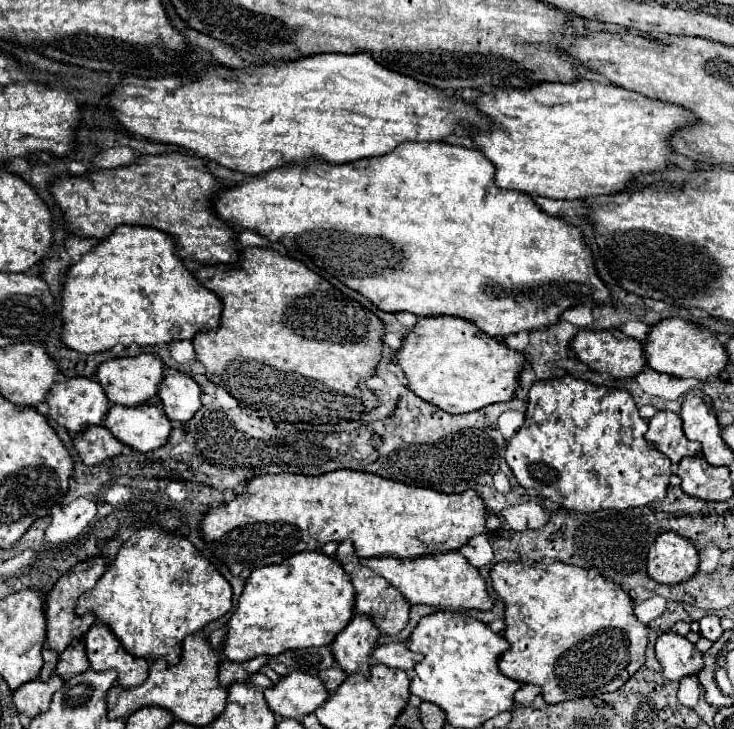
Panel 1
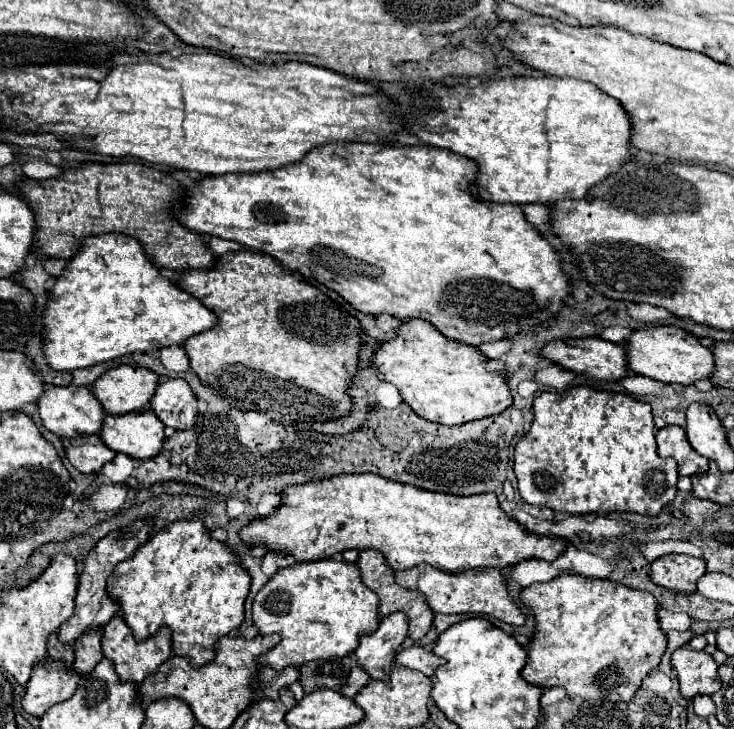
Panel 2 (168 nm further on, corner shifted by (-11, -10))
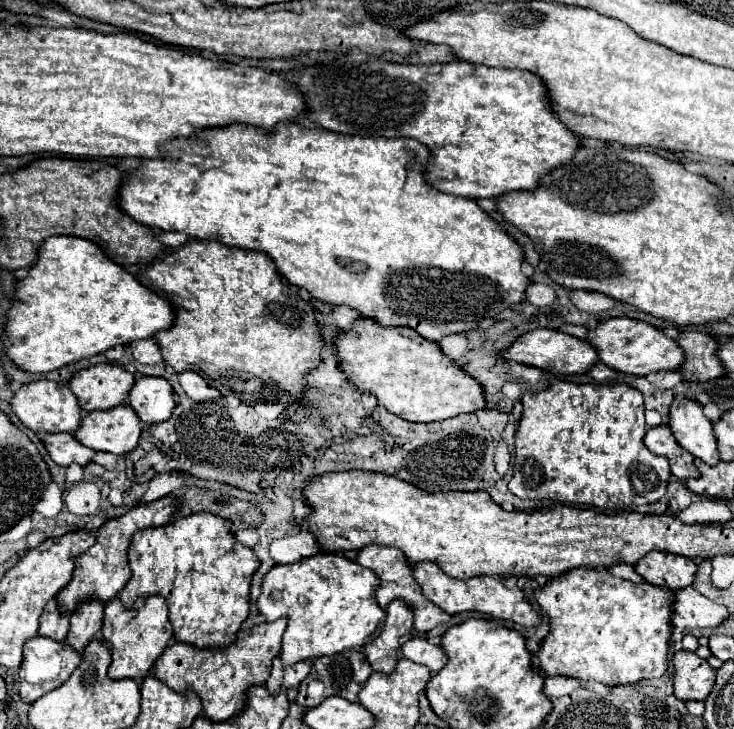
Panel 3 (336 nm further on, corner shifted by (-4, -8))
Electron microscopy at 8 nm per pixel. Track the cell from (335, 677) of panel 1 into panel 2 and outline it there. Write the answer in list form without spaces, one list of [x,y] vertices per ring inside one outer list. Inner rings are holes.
[[[355,666],[353,670],[351,670],[351,674],[349,674],[349,680],[347,680],[347,684],[343,686],[343,690],[341,690],[341,694],[343,696],[347,696],[347,698],[353,698],[367,682],[369,682],[371,678],[367,676],[367,672],[361,672],[361,668],[359,666]]]

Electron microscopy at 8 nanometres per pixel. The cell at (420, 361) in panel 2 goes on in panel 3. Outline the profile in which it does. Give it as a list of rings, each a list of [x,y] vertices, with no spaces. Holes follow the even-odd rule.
[[[362,318],[354,324],[350,332],[342,332],[340,336],[336,336],[336,356],[340,360],[340,368],[346,372],[350,382],[354,382],[362,392],[376,394],[380,406],[408,422],[438,422],[462,412],[476,412],[486,408],[484,386],[470,374],[466,374],[460,366],[456,366],[436,342],[422,338],[416,330],[410,330],[408,326],[386,328],[372,318]]]

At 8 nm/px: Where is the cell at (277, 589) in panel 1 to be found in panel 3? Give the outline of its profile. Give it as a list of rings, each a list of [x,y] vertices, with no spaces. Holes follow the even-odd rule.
[[[320,552],[294,564],[274,566],[262,580],[258,612],[266,622],[282,616],[288,618],[280,652],[282,664],[292,666],[300,660],[342,654],[370,642],[386,618],[386,612],[374,598],[376,586],[378,576],[372,570],[330,552]]]

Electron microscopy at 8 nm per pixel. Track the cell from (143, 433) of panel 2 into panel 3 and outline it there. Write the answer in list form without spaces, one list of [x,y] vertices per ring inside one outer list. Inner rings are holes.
[[[120,404],[112,410],[86,414],[76,432],[76,438],[96,452],[102,450],[122,456],[138,446],[140,434],[142,426],[138,414],[130,406]]]

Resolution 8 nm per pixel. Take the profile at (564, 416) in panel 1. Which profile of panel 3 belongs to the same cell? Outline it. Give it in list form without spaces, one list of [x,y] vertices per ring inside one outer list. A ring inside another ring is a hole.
[[[552,380],[550,388],[522,398],[522,418],[514,444],[514,476],[510,492],[524,500],[558,500],[596,508],[626,510],[630,506],[658,502],[668,488],[670,466],[664,456],[650,454],[644,446],[644,398],[628,384],[574,384]]]

